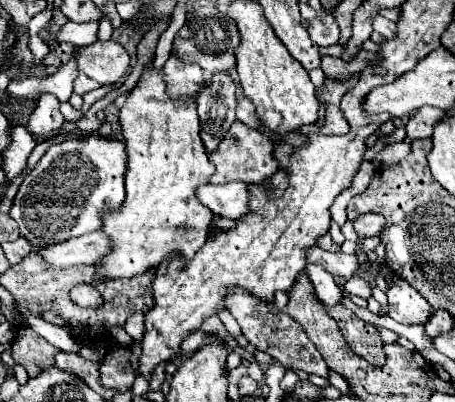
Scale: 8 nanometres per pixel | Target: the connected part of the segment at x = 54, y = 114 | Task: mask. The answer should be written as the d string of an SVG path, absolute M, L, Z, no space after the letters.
M42 93L38 97L38 107L34 109L32 117L26 123L26 129L30 135L34 135L34 139L52 139L56 135L56 131L60 131L64 127L64 117L60 113L60 101L56 95L52 93Z

